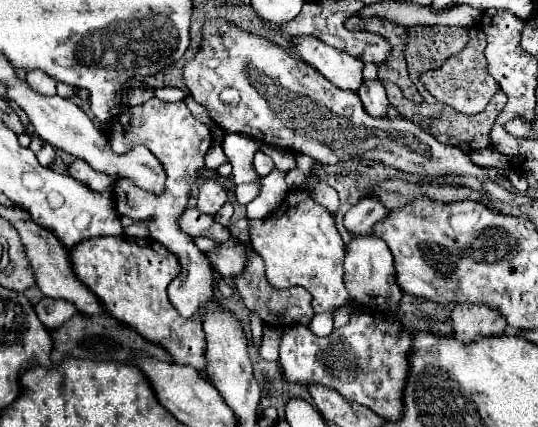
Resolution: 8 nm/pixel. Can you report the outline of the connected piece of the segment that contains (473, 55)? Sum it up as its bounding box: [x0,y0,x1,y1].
[422,24,500,114]

